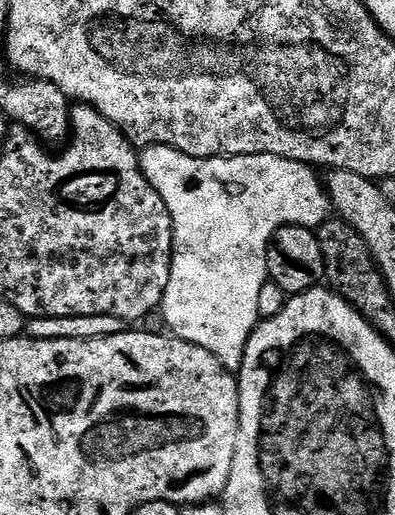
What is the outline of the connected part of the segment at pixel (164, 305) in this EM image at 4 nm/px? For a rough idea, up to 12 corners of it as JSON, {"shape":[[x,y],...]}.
{"shape":[[140,150],[173,220],[168,332],[240,370],[269,243],[331,217],[270,153]]}

